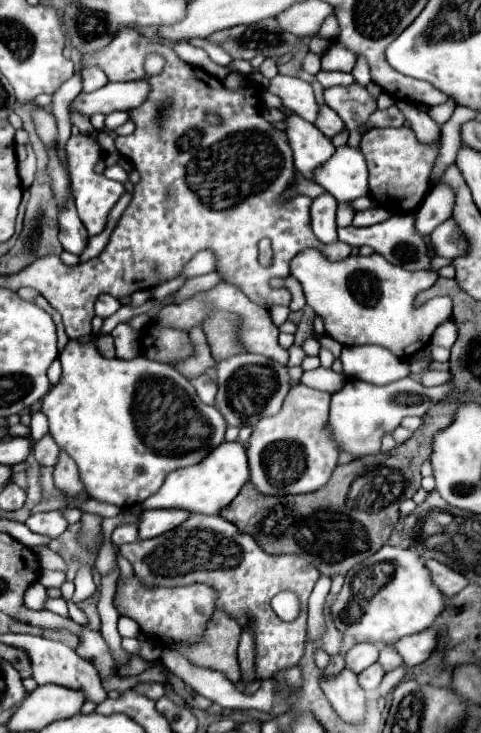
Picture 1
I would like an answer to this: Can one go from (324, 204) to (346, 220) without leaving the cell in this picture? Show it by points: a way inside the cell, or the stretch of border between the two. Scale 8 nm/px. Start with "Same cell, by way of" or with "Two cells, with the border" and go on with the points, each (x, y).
Two cells, with the border (337, 227), (336, 214), (339, 203)

